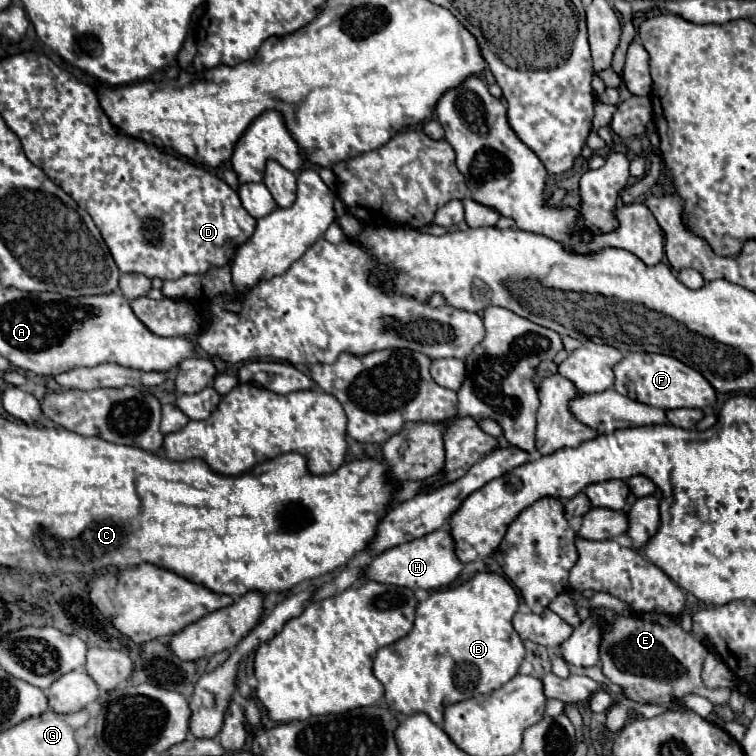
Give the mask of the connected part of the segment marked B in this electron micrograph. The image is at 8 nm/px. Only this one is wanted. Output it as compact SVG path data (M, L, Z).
M479 572L477 576L459 586L437 590L427 600L419 602L413 630L391 646L381 648L375 656L373 674L385 686L387 704L405 716L423 712L431 718L431 722L441 726L443 708L447 704L461 702L477 694L493 692L505 682L509 682L517 674L519 664L525 656L523 642L511 626L511 618L517 612L517 606L519 596L515 588L503 576L493 572Z

